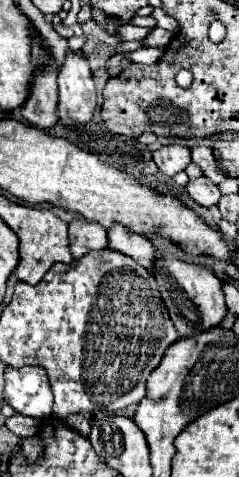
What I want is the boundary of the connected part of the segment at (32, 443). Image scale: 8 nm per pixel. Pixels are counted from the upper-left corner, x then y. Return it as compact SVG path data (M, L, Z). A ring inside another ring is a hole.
M27 437L27 439L23 439L21 449L25 451L25 455L31 461L35 461L37 457L41 457L41 453L43 453L43 445L41 445L41 439L39 437Z

